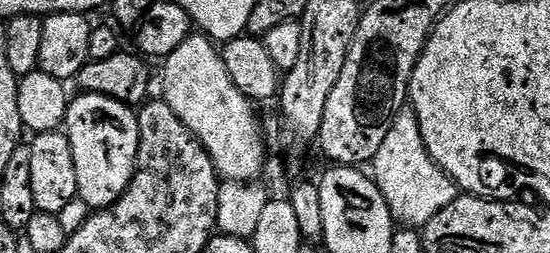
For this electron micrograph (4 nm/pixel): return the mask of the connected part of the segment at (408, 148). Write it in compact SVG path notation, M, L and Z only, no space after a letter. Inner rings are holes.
M409 108L398 114L391 132L387 132L387 140L383 140L371 163L371 177L389 202L394 219L405 228L424 228L459 196L457 183L433 163L419 132L419 120Z

